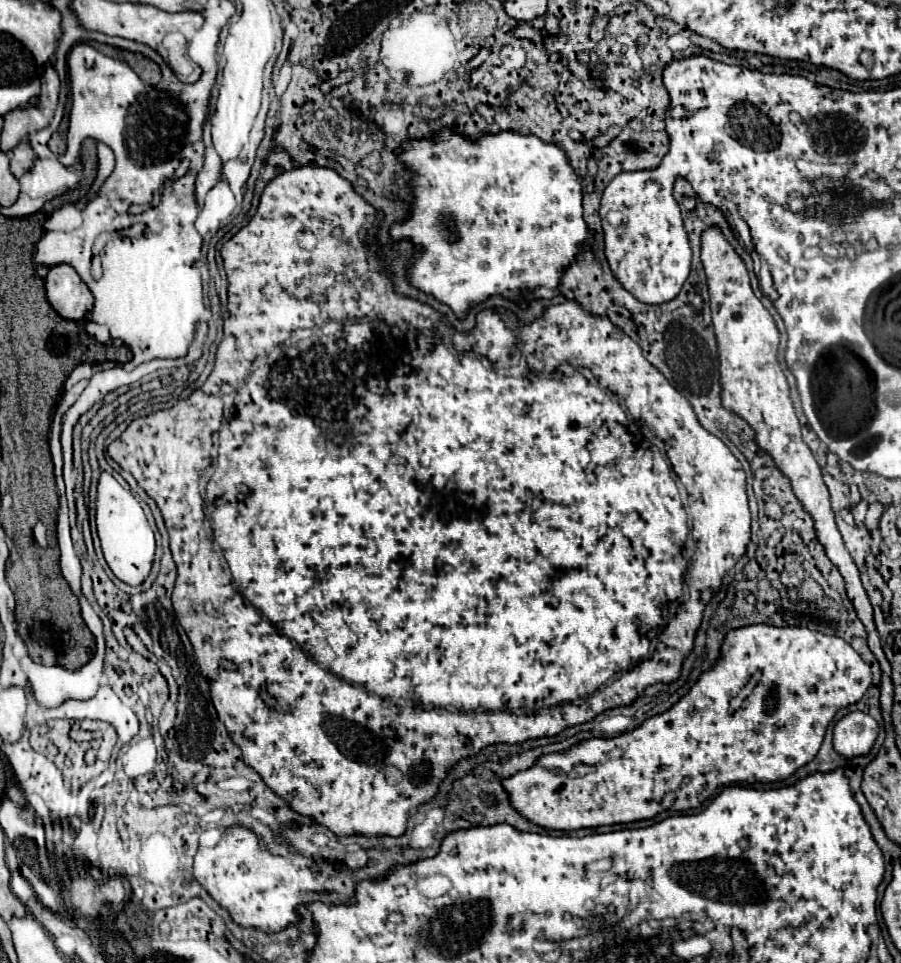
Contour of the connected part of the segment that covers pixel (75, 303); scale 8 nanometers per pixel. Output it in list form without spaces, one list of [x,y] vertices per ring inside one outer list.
[[[55,265],[49,269],[47,299],[63,319],[81,321],[93,309],[93,293],[71,265]]]

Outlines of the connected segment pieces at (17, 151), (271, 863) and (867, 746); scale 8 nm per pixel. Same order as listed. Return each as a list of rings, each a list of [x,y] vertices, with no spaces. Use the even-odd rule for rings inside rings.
[[[21,141],[13,151],[11,151],[11,173],[15,177],[21,177],[27,169],[31,169],[35,159],[35,153],[27,141]]]
[[[233,827],[229,829],[229,833],[223,837],[223,841],[219,845],[215,845],[213,849],[207,847],[199,847],[197,855],[195,855],[195,865],[193,865],[193,873],[197,877],[197,881],[209,891],[209,895],[229,911],[231,919],[237,925],[243,927],[257,927],[263,929],[267,933],[279,931],[283,929],[287,923],[291,921],[299,921],[295,909],[297,909],[297,897],[301,891],[319,891],[325,889],[325,883],[319,875],[311,873],[309,869],[297,869],[297,865],[293,865],[289,859],[285,857],[275,857],[271,855],[257,839],[257,835],[245,827]]]
[[[853,711],[833,727],[833,747],[845,759],[855,759],[871,753],[879,725],[863,711]]]

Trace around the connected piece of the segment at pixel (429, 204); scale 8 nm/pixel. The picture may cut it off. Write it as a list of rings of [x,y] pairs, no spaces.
[[[443,127],[441,135],[433,135],[433,139],[409,139],[409,143],[401,143],[401,155],[397,155],[409,171],[413,171],[413,199],[409,205],[409,215],[401,223],[393,223],[389,229],[389,235],[393,241],[411,241],[413,243],[413,257],[407,261],[407,281],[427,293],[433,295],[439,303],[445,303],[453,309],[453,313],[459,319],[465,319],[469,309],[485,303],[493,295],[501,295],[513,303],[517,303],[521,309],[525,309],[525,303],[529,299],[553,299],[561,295],[561,275],[577,261],[577,255],[581,251],[593,249],[593,231],[587,227],[583,219],[583,179],[577,175],[565,155],[565,151],[557,143],[545,143],[537,135],[521,135],[515,131],[501,131],[501,133],[485,133],[477,139],[469,139],[465,135],[457,135],[453,127]]]

